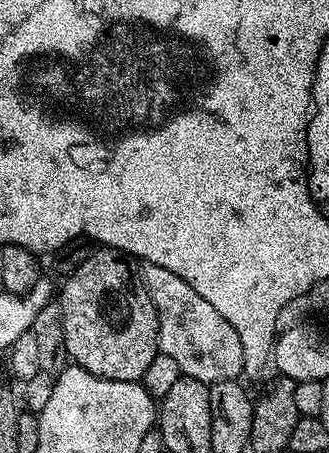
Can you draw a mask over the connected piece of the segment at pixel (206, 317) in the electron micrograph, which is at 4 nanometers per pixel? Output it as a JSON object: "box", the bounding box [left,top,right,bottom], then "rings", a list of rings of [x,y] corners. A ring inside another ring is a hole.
{"box":[138,262,244,385],"rings":[[[141,262],[138,274],[158,317],[159,354],[178,361],[181,376],[190,379],[209,385],[227,379],[239,380],[244,370],[244,358],[242,341],[234,325],[230,325],[230,321],[226,321],[226,317],[222,317],[222,313],[218,313],[218,309],[214,309],[210,301],[198,297],[198,293],[194,293],[194,289],[190,289],[190,285],[182,281],[182,277],[174,277],[170,269]]]}

